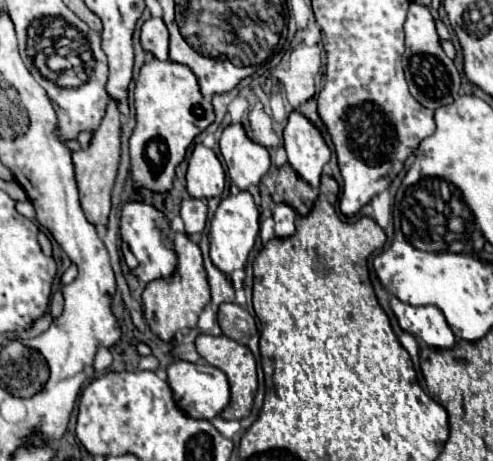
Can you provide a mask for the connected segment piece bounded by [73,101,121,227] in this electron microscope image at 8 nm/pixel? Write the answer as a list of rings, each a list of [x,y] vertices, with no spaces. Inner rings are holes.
[[[111,101],[101,127],[93,133],[93,141],[91,141],[89,149],[81,149],[81,151],[73,153],[79,201],[81,201],[87,221],[93,223],[95,227],[97,225],[107,227],[107,217],[111,211],[111,187],[115,183],[117,165],[119,165],[119,147],[121,147],[119,137],[121,137],[121,115],[117,111],[117,105]]]

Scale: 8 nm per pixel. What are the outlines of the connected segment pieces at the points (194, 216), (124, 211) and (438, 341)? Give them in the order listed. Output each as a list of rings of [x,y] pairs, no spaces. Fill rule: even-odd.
[[[187,197],[181,203],[181,219],[185,223],[185,233],[189,237],[203,233],[205,223],[207,223],[207,205],[199,199]]]
[[[127,201],[121,207],[121,239],[129,245],[131,253],[139,259],[139,265],[135,269],[131,269],[131,275],[135,279],[139,279],[141,283],[151,283],[155,279],[167,279],[177,271],[177,255],[173,251],[173,229],[171,223],[167,219],[167,215],[157,209],[155,205],[147,203],[147,201]]]
[[[391,297],[391,309],[399,321],[399,325],[413,333],[419,341],[429,347],[447,349],[455,345],[455,335],[443,315],[443,311],[435,305],[409,305],[397,297]]]

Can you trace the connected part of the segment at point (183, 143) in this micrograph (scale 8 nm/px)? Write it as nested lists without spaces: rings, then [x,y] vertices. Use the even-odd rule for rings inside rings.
[[[151,59],[149,63],[145,63],[139,71],[135,87],[137,125],[129,139],[131,179],[135,189],[147,187],[153,191],[167,193],[173,185],[175,167],[185,159],[187,147],[199,133],[203,133],[215,121],[215,113],[211,103],[201,95],[195,73],[187,65],[175,63],[171,59]],[[195,103],[201,103],[205,107],[203,119],[197,119],[191,113],[191,107]]]

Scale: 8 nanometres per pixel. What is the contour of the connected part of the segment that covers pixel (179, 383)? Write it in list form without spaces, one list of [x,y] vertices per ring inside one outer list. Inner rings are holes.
[[[177,359],[167,367],[167,383],[173,391],[173,397],[177,399],[177,405],[181,409],[185,409],[187,415],[193,415],[197,419],[213,419],[229,403],[227,377],[221,369],[217,369],[209,363],[189,363],[189,361]]]

